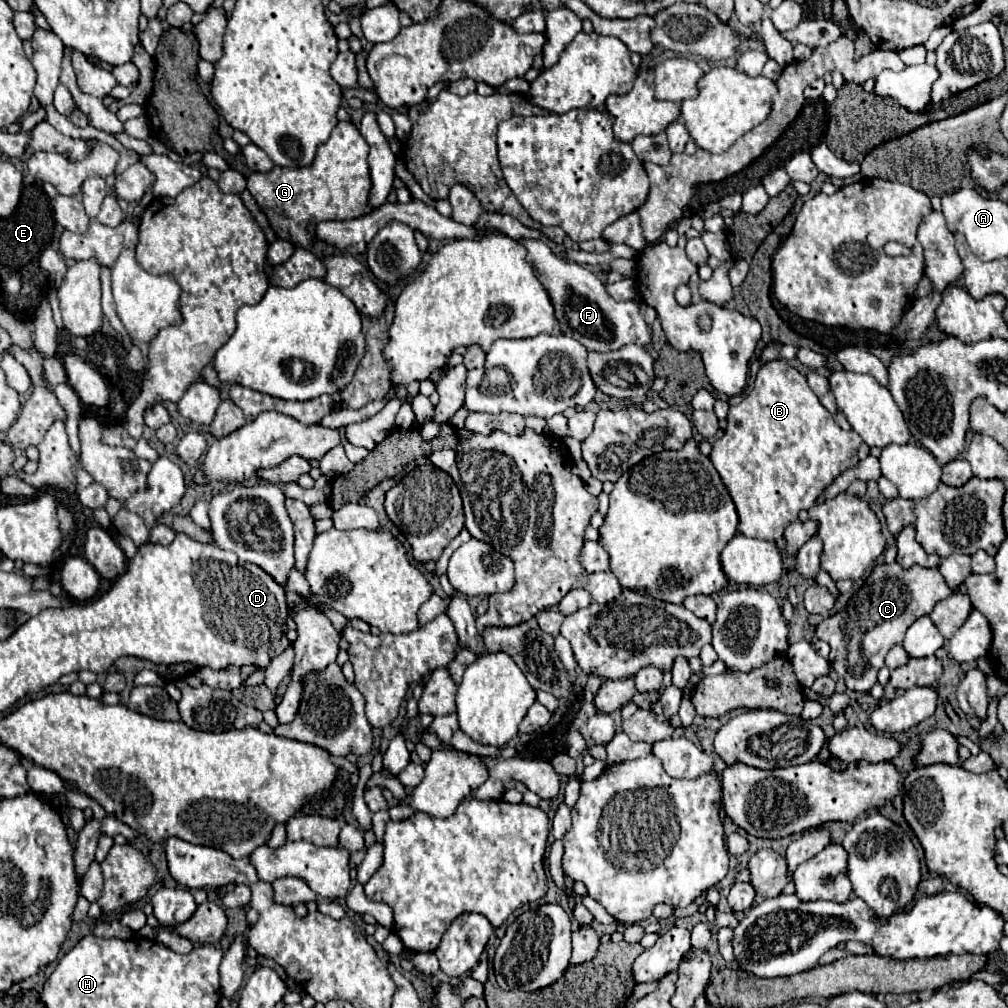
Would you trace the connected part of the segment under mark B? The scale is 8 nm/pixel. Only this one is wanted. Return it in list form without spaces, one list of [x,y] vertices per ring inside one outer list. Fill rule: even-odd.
[[[782,360],[766,362],[754,382],[754,390],[736,406],[730,406],[728,426],[724,436],[714,442],[710,460],[718,474],[722,476],[740,516],[738,534],[762,538],[762,540],[782,540],[784,528],[796,520],[798,512],[810,508],[818,494],[828,488],[836,476],[846,468],[858,464],[860,436],[856,432],[842,430],[832,414],[820,404],[816,394],[808,388],[806,378]]]

